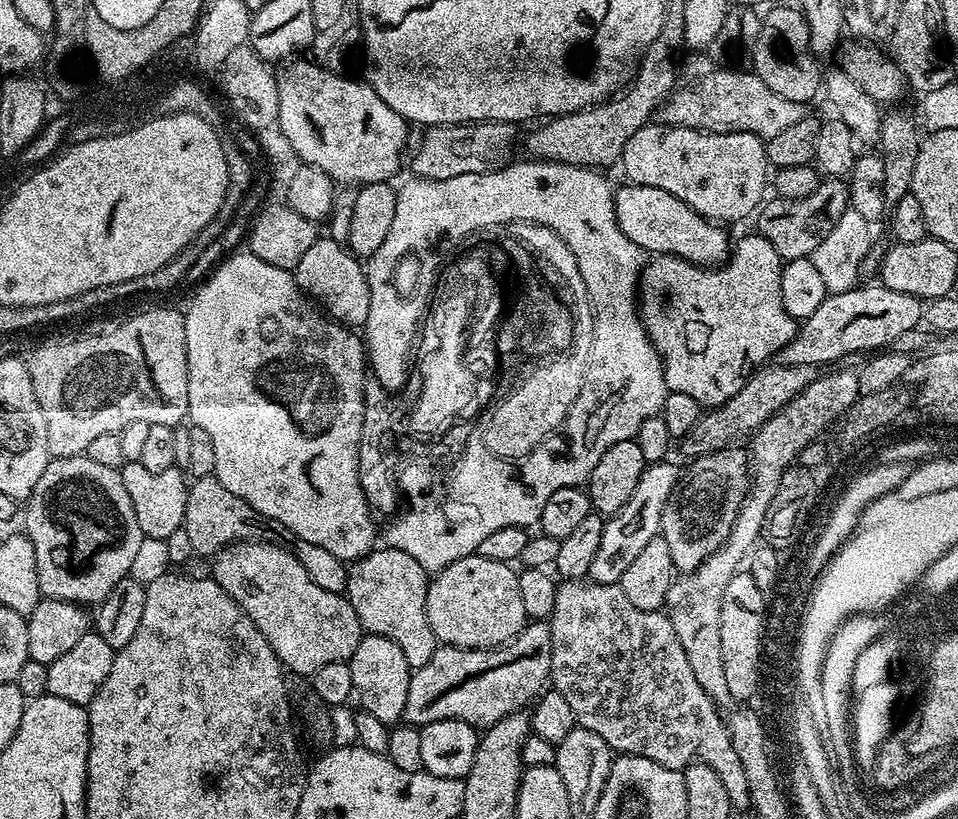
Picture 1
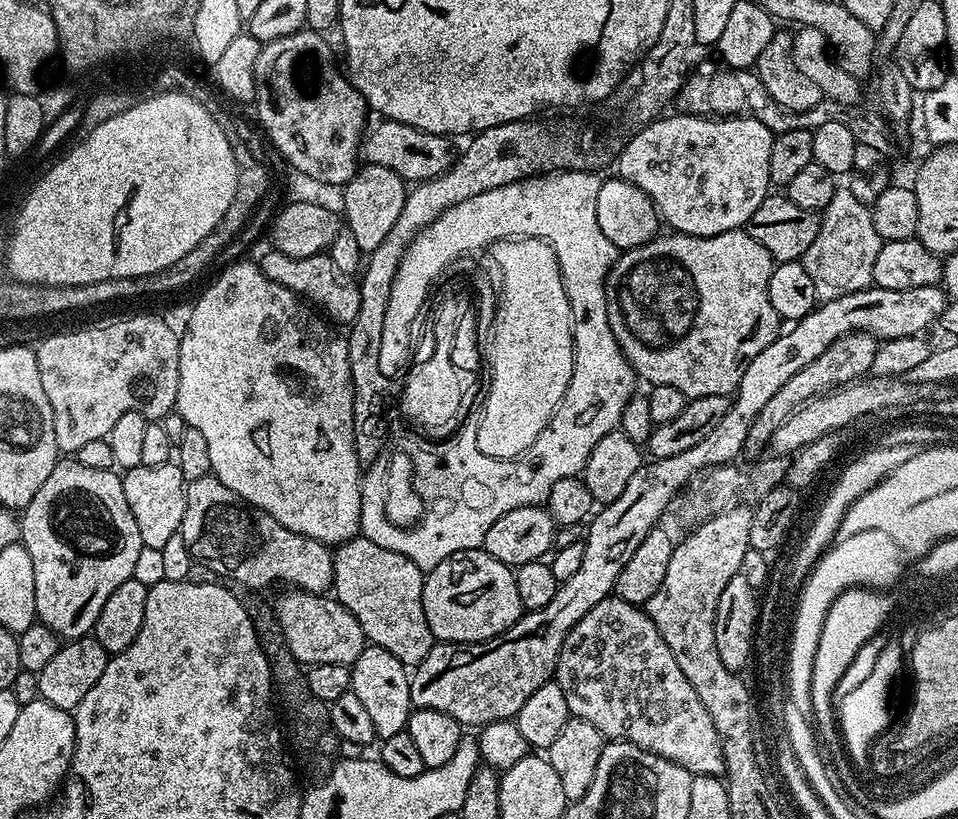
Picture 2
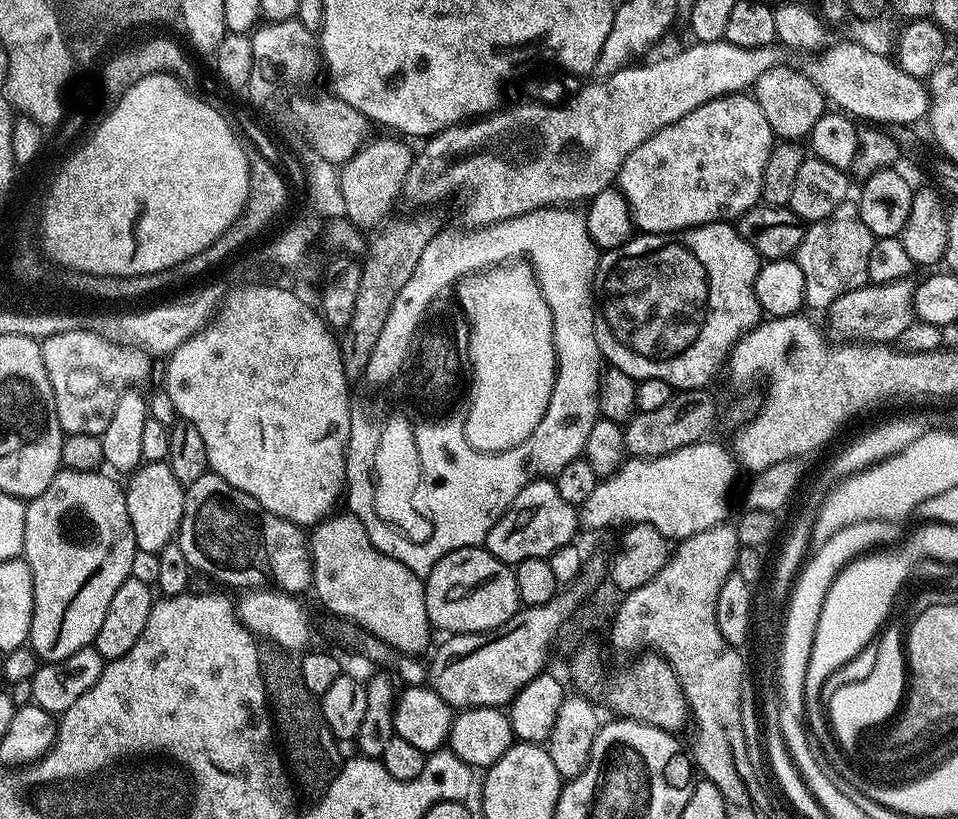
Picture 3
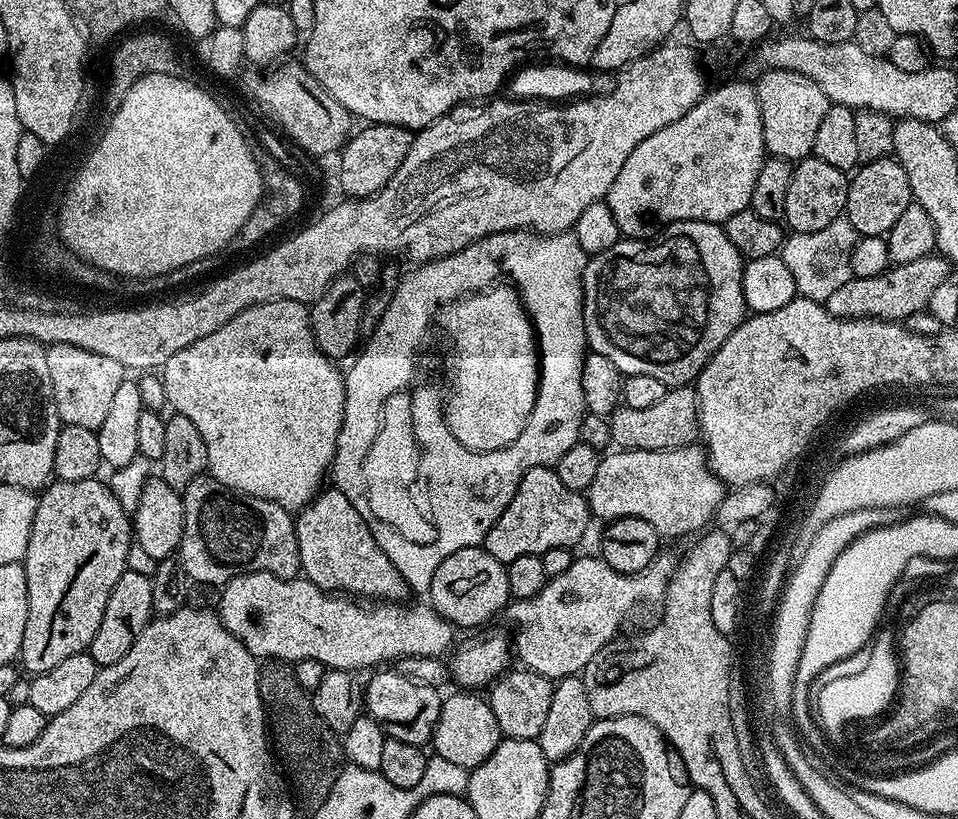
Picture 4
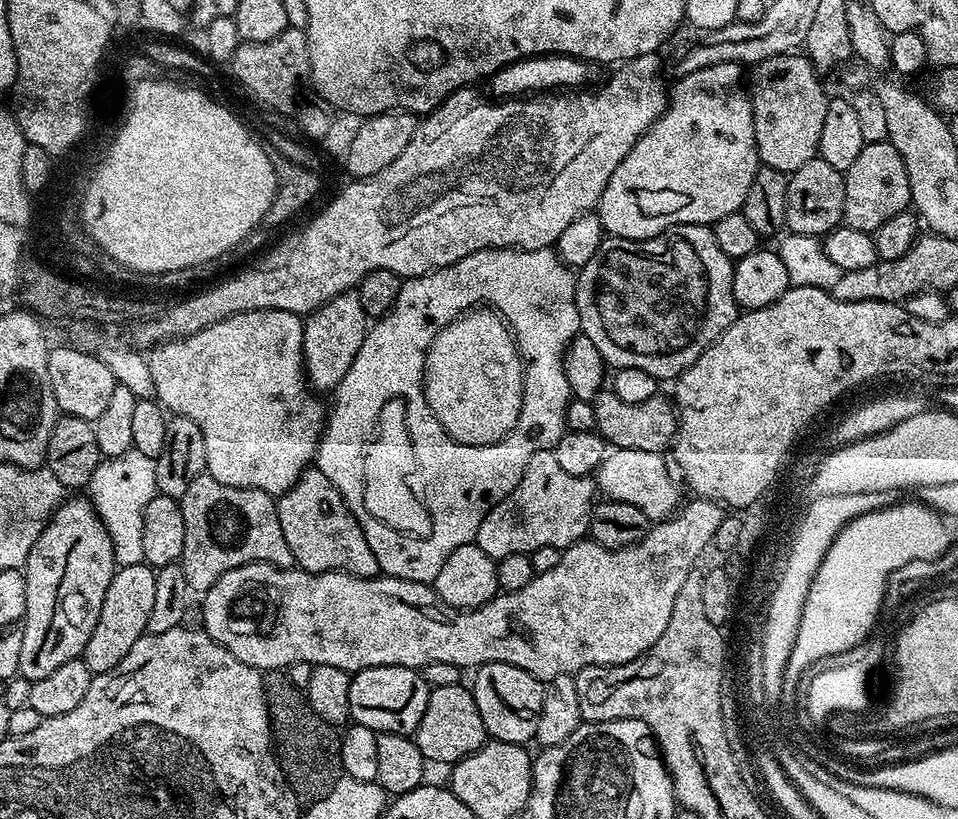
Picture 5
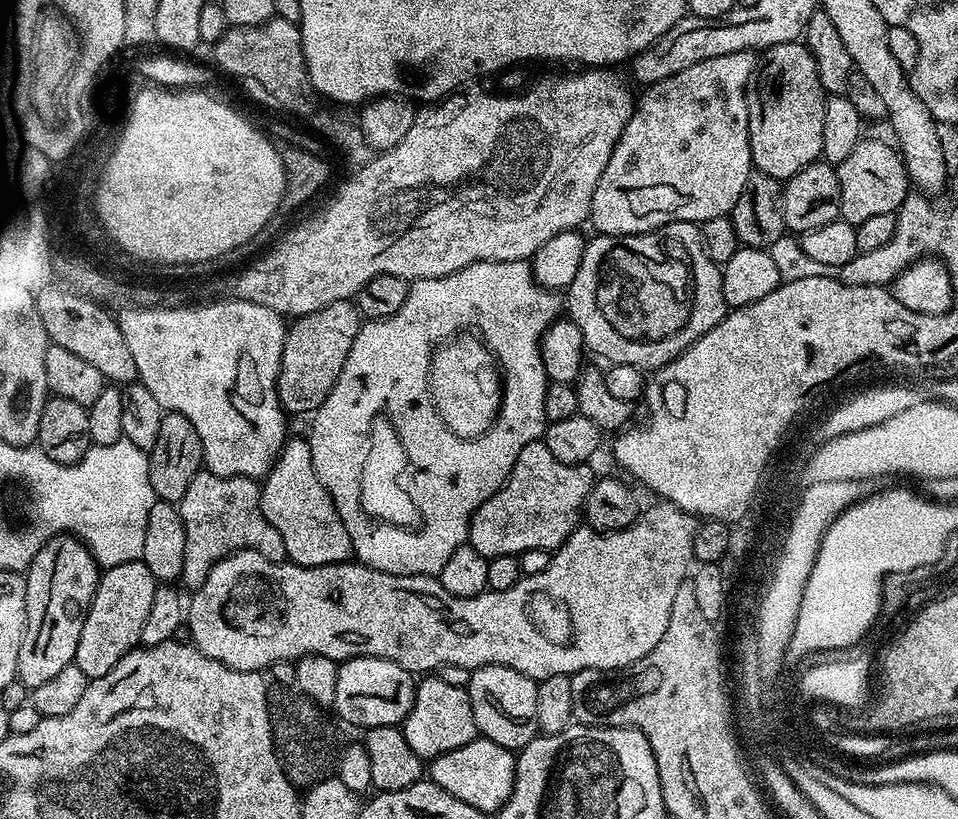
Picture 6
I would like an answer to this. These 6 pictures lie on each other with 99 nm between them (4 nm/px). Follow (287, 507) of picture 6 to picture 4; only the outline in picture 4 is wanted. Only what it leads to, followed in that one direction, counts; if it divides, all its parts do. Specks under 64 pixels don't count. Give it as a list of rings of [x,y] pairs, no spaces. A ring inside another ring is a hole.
[[[328,487],[295,517],[303,575],[323,592],[351,594],[356,598],[379,598],[384,602],[403,601],[410,589],[402,574],[398,574],[394,562],[382,554],[378,542],[374,542],[374,534],[370,534],[370,526],[366,526],[362,514],[354,510],[350,498],[346,498],[339,488]]]

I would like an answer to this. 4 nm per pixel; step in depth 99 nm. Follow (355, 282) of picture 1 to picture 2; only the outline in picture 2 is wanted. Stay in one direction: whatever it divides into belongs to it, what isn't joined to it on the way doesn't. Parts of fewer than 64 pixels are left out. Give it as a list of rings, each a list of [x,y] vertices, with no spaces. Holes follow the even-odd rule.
[[[270,248],[258,258],[260,269],[271,281],[287,286],[291,292],[314,305],[323,315],[337,325],[350,326],[357,317],[361,294],[357,283],[346,282],[327,253],[310,255],[304,259],[290,259],[275,248]]]

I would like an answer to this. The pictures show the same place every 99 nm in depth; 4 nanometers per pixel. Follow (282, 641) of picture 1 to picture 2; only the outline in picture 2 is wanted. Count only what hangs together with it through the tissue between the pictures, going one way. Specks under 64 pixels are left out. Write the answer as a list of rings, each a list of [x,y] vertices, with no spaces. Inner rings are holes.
[[[293,589],[277,603],[277,616],[287,645],[297,661],[304,666],[333,663],[351,666],[368,646],[358,620],[335,597]]]

